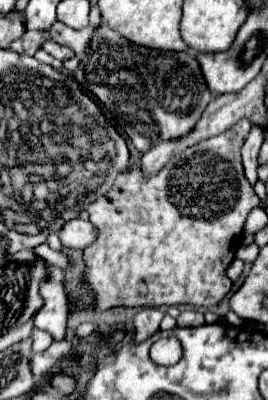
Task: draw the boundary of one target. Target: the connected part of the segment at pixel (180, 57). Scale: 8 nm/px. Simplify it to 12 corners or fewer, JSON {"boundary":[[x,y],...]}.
{"boundary":[[97,28],[75,78],[139,152],[179,140],[211,92],[193,52]]}

